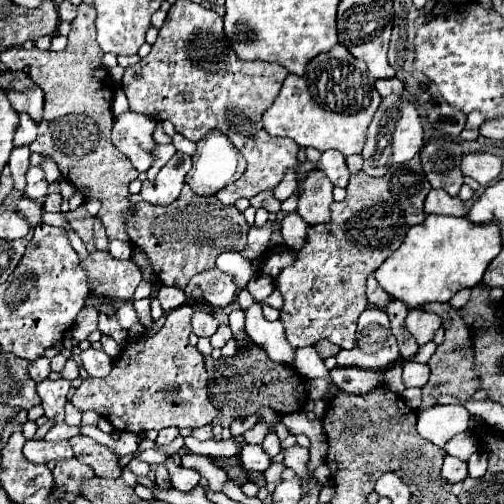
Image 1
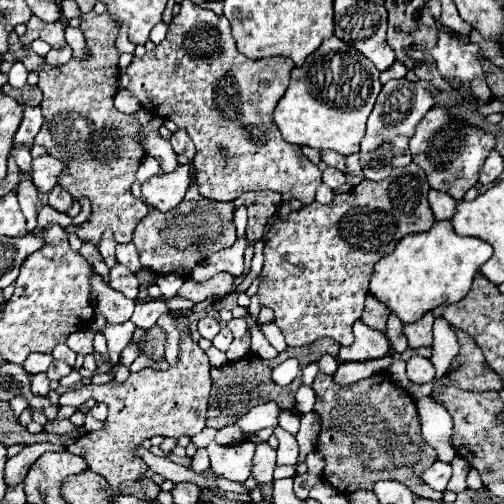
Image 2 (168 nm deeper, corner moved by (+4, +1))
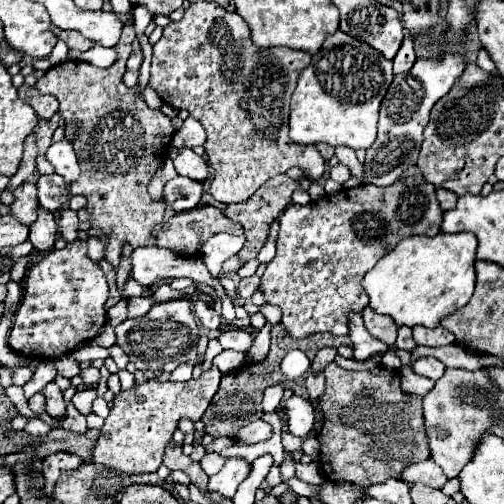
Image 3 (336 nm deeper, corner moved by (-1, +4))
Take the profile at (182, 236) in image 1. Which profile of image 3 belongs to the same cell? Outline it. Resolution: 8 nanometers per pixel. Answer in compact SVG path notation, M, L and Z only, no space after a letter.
M201 204L193 210L175 214L173 218L169 218L167 222L159 224L157 228L153 228L153 238L157 240L157 246L171 250L177 256L183 258L195 258L201 252L201 246L215 234L219 232L229 232L229 234L243 234L241 224L237 224L235 220L229 220L223 212L223 208L219 206L209 206L209 204Z

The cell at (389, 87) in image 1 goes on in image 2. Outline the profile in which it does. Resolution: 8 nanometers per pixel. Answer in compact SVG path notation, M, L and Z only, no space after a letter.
M396 61L392 67L388 67L382 75L380 75L380 83L384 85L386 81L390 81L390 79L402 79L404 75L406 75L406 65L402 65L402 61Z

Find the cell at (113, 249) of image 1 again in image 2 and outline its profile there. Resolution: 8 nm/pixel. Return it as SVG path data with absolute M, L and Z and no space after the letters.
M134 243L118 245L118 247L116 247L116 257L118 257L118 263L124 265L124 267L128 267L132 273L142 271L142 263L140 263L138 249L134 247Z

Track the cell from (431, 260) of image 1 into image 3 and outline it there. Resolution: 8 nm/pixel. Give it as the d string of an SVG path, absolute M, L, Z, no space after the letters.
M469 232L437 236L413 236L401 240L363 278L369 306L377 314L387 314L397 326L439 326L441 318L465 306L475 288L477 238Z

